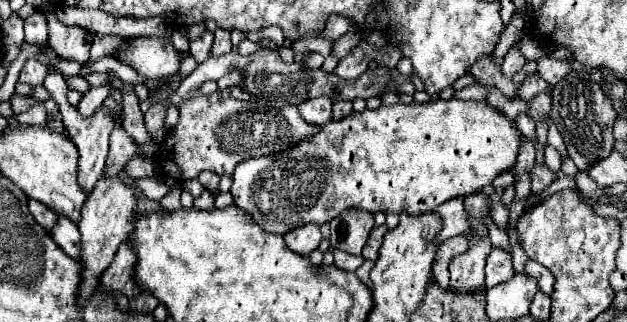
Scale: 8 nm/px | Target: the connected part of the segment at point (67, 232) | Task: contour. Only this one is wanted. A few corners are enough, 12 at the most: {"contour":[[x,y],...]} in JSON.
{"contour":[[58,218],[52,238],[68,256],[80,260],[80,232]]}

